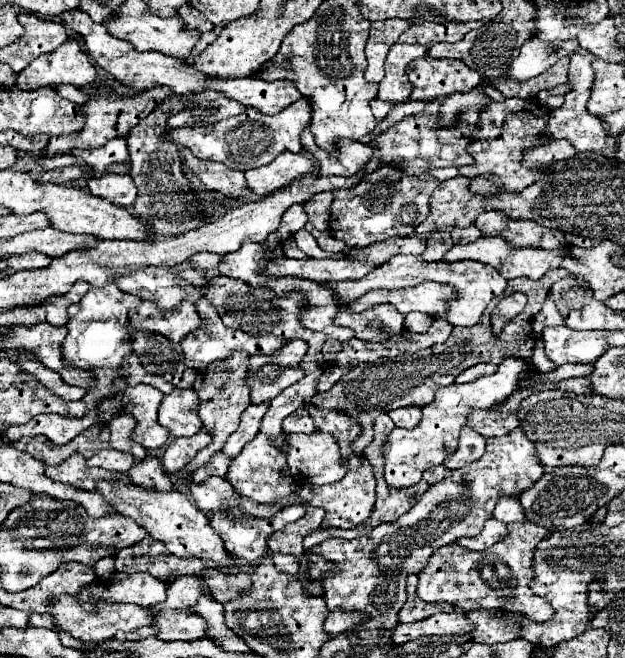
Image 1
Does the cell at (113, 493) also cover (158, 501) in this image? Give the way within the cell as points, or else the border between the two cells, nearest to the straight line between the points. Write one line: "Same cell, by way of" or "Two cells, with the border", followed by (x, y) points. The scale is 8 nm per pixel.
Same cell, by way of (135, 494)

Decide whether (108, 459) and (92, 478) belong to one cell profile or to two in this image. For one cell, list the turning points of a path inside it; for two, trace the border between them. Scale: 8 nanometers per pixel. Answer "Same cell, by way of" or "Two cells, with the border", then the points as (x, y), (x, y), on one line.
Two cells, with the border (86, 459), (86, 466), (89, 469), (101, 468), (112, 472), (128, 473)

